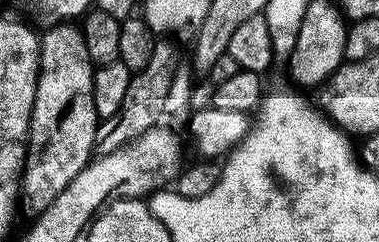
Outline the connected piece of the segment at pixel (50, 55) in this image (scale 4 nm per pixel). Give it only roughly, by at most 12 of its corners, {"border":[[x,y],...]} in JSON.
{"border":[[75,24],[39,44],[21,202],[39,216],[95,154],[96,67]]}

